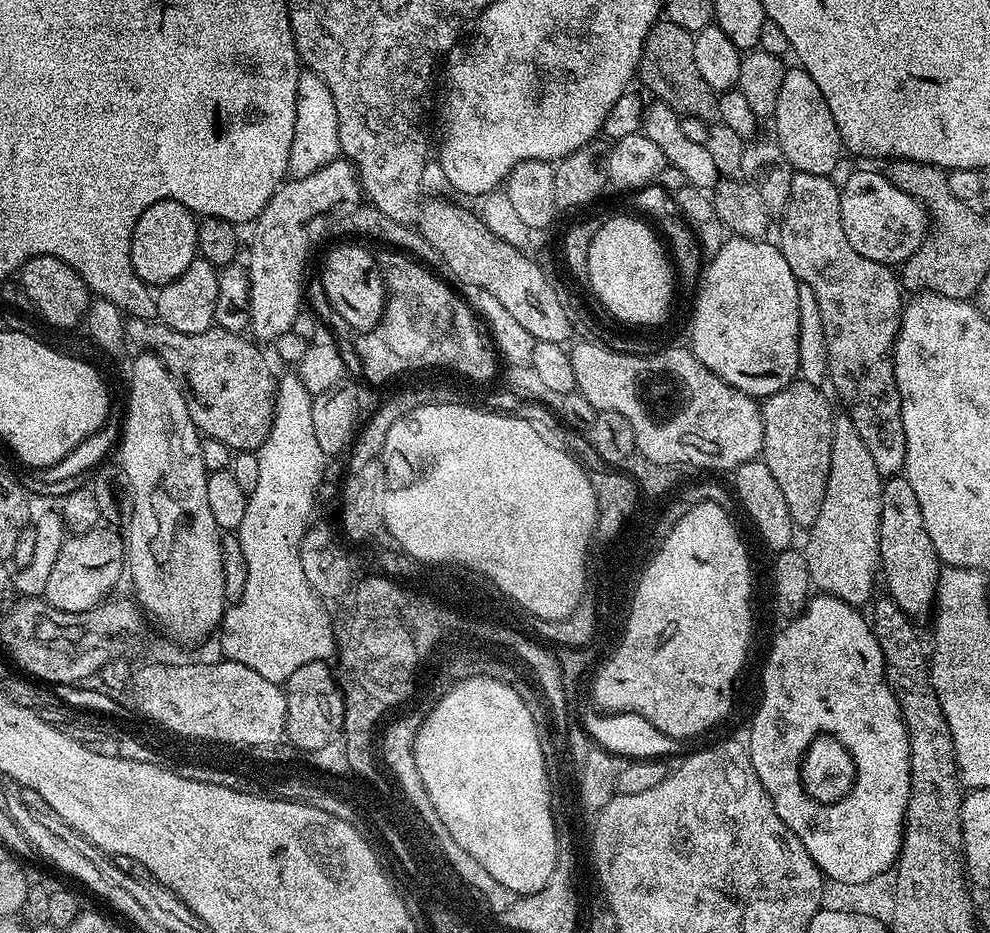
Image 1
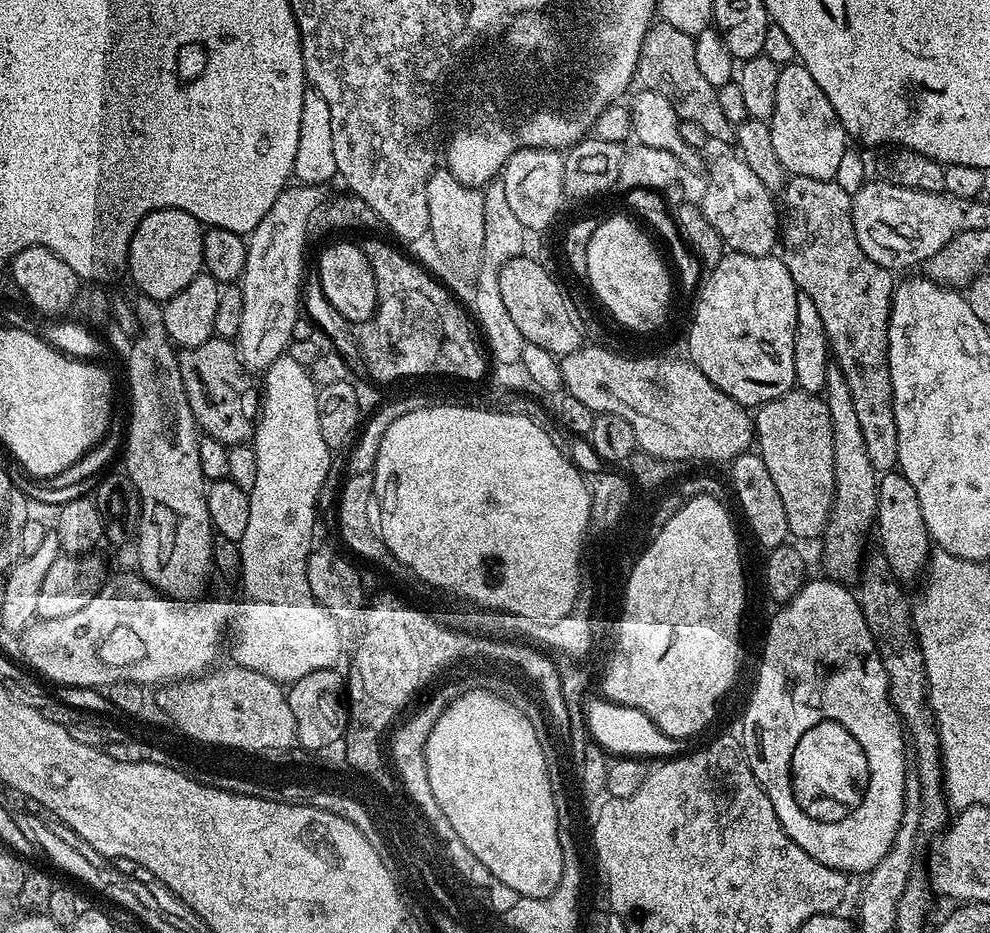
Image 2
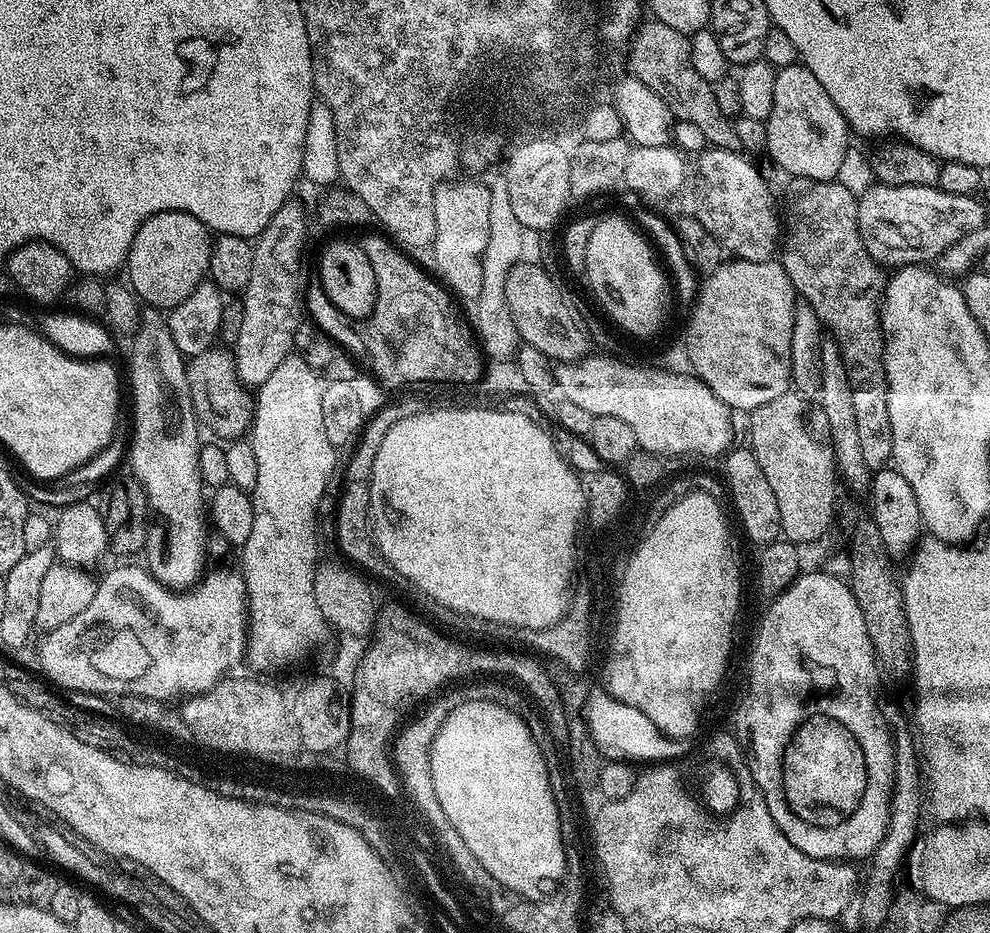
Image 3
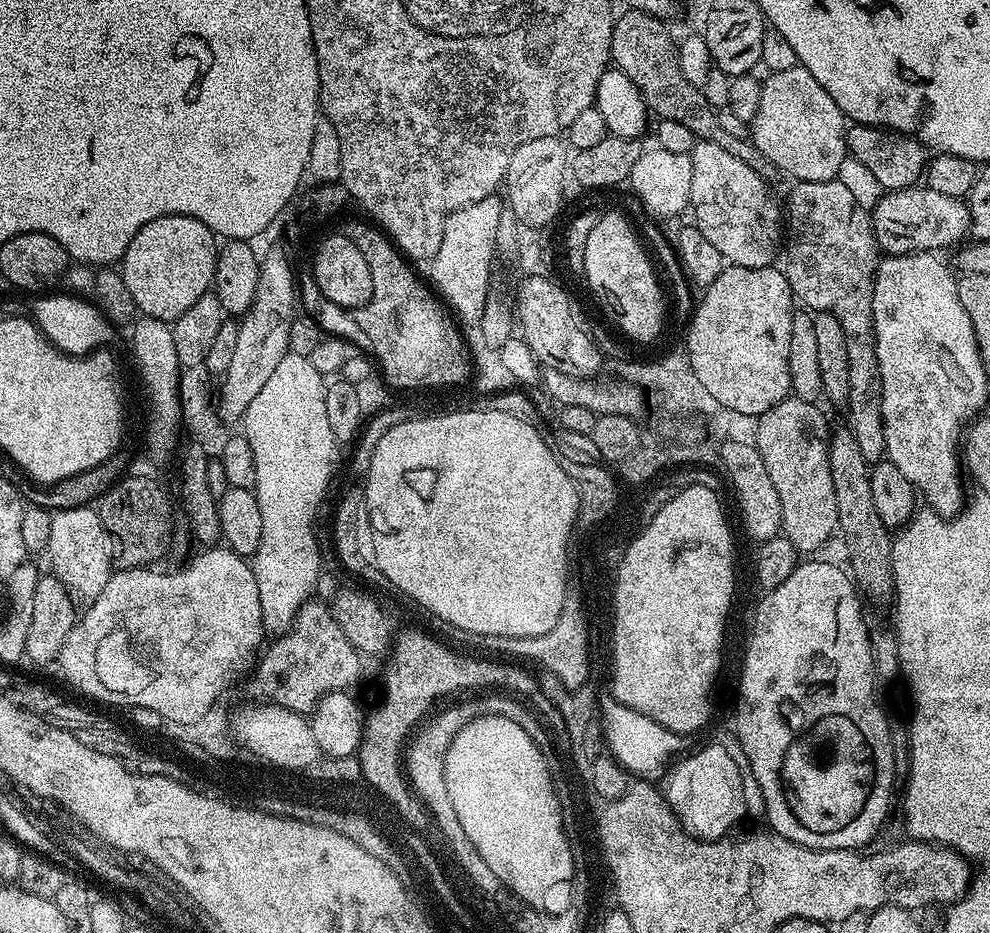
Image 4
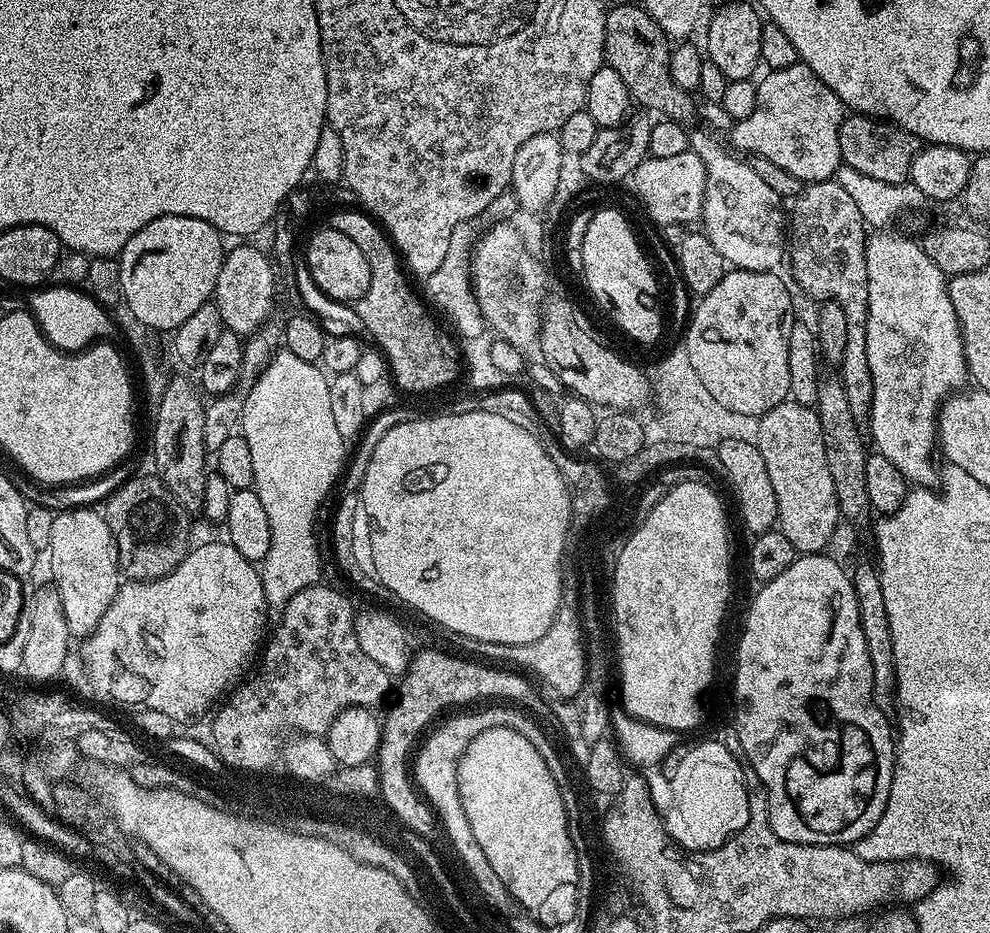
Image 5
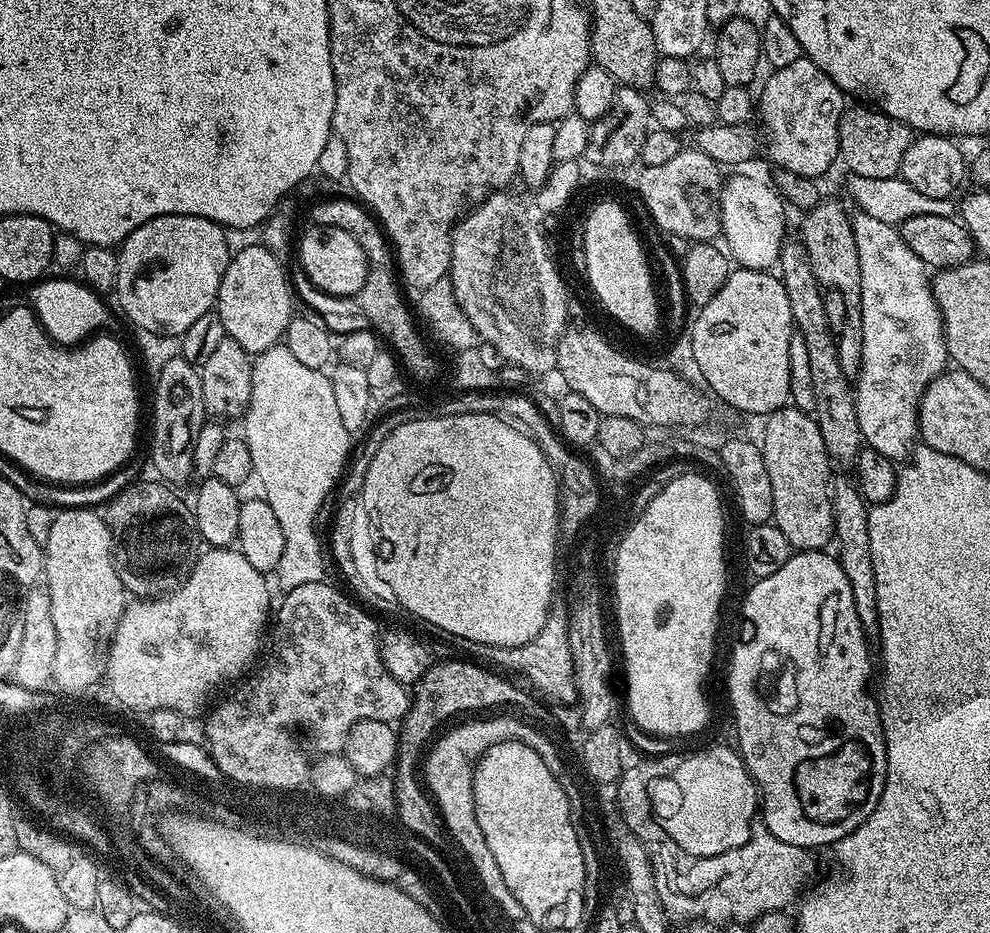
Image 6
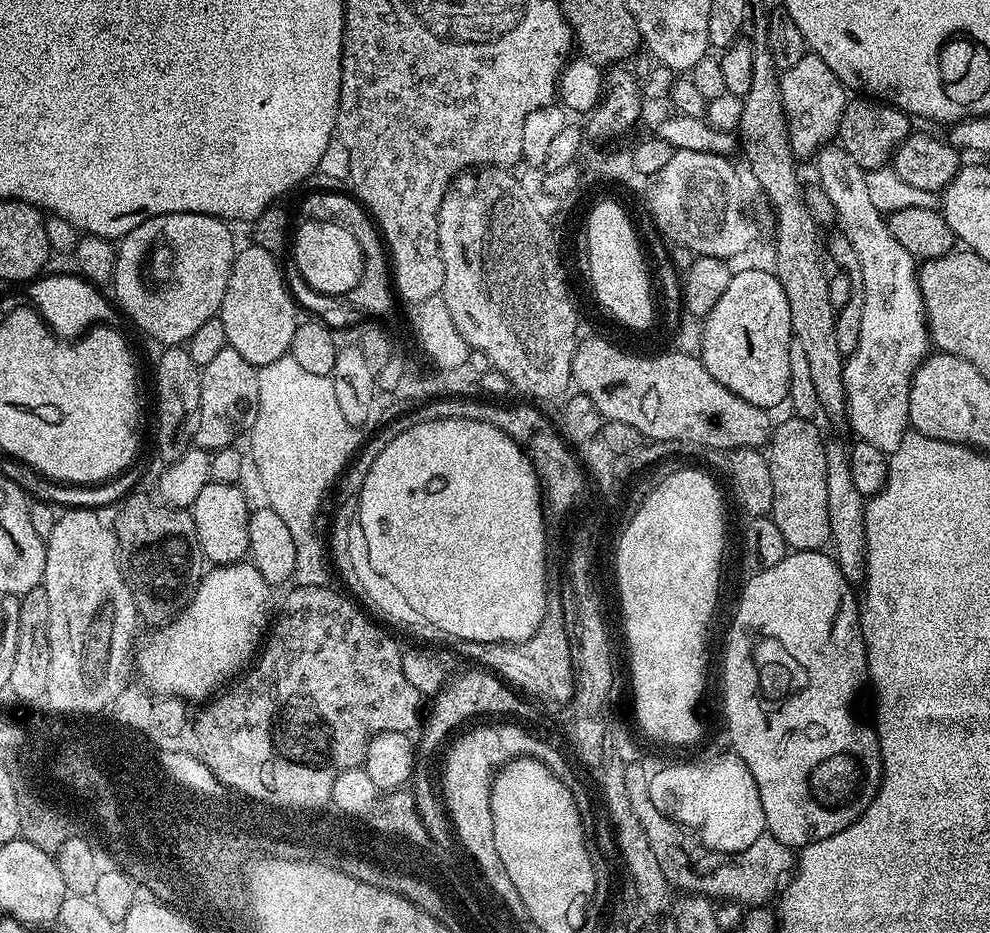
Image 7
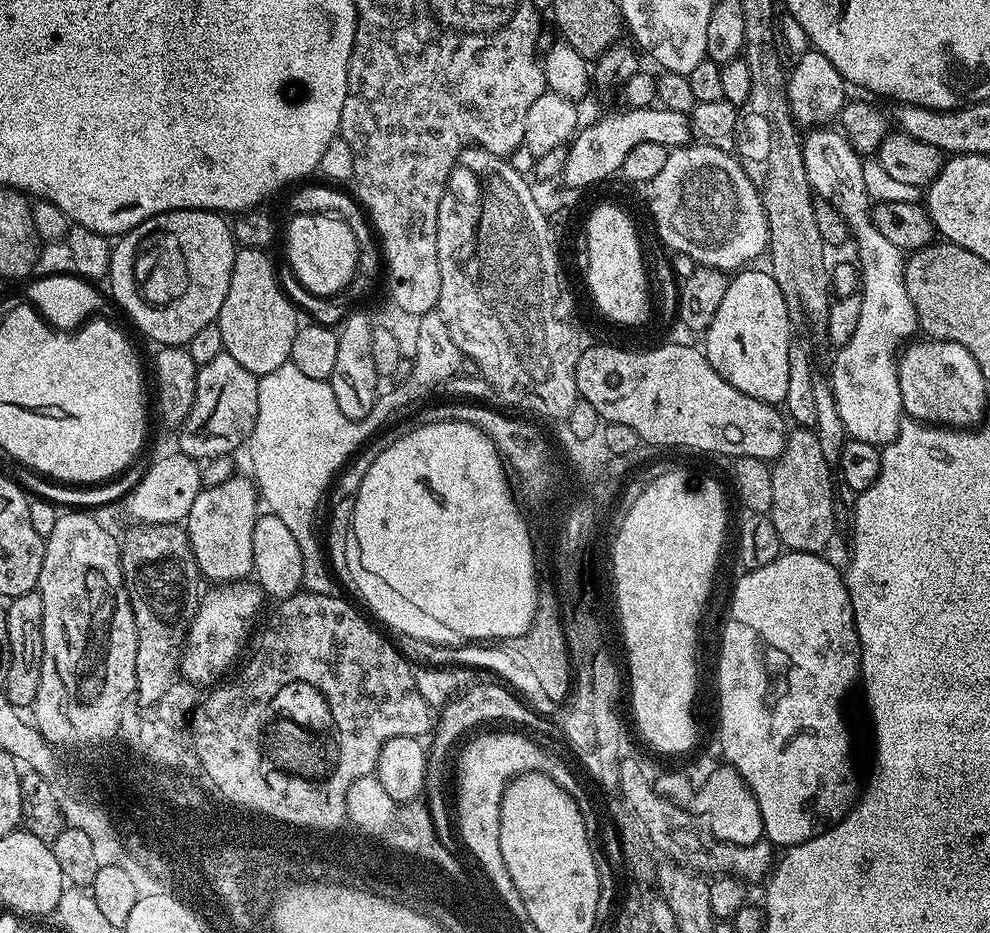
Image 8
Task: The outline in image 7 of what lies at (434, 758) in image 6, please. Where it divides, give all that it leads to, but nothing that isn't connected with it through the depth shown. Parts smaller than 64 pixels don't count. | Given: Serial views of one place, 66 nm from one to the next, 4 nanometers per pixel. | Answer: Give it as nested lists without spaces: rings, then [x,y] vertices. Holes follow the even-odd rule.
[[[483,724],[471,728],[464,730],[469,732],[461,731],[447,745],[444,754],[448,757],[448,767],[438,773],[438,788],[448,793],[448,803],[452,807],[450,814],[452,831],[460,829],[464,843],[468,844],[468,848],[471,848],[473,855],[483,865],[484,873],[487,873],[491,884],[495,885],[497,893],[501,893],[501,896],[511,904],[517,905],[519,900],[517,891],[514,890],[514,882],[510,882],[510,874],[506,874],[506,866],[502,866],[502,858],[498,858],[498,846],[494,846],[494,820],[490,814],[490,794],[492,793],[490,766],[515,752],[530,752],[532,755],[545,758],[552,768],[556,768],[556,772],[560,772],[560,776],[564,776],[564,780],[568,780],[568,784],[576,788],[575,796],[584,796],[584,792],[580,792],[580,784],[576,784],[576,780],[568,776],[573,765],[560,764],[560,757],[556,756],[555,752],[549,751],[544,744],[532,740],[532,737],[516,731],[516,728],[488,728]]]

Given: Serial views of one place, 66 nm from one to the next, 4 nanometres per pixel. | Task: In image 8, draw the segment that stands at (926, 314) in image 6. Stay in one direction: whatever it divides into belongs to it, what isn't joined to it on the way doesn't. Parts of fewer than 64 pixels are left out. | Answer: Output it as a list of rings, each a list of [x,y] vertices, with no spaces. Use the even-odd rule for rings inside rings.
[[[824,126],[817,127],[809,136],[805,135],[802,140],[804,149],[804,165],[808,181],[812,187],[813,193],[819,199],[828,200],[840,211],[844,221],[848,223],[851,243],[856,243],[856,256],[860,270],[860,290],[859,296],[862,298],[862,315],[858,318],[858,327],[854,330],[854,335],[846,346],[835,349],[836,357],[832,360],[832,376],[830,383],[832,393],[838,402],[838,414],[842,417],[842,426],[845,433],[851,439],[858,442],[870,442],[877,446],[891,445],[896,439],[898,430],[904,416],[904,407],[902,406],[902,390],[898,382],[898,370],[896,361],[898,353],[917,335],[918,325],[916,323],[916,311],[910,302],[910,294],[906,294],[904,285],[904,261],[905,253],[901,252],[898,246],[893,246],[878,230],[872,221],[870,211],[870,197],[868,191],[864,188],[864,181],[853,179],[852,185],[836,184],[836,168],[832,165],[832,156],[827,152],[827,148],[833,148],[842,159],[853,159],[852,143],[849,142],[843,131],[827,132],[829,129]]]

